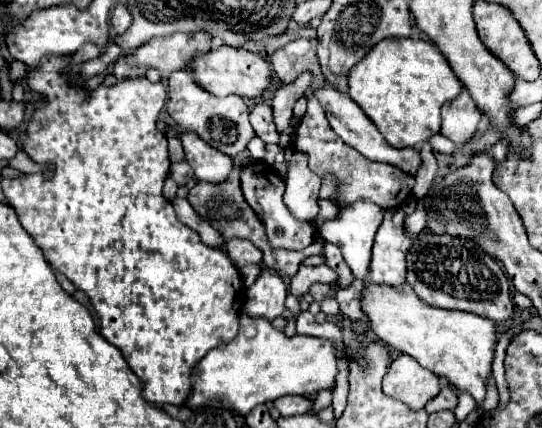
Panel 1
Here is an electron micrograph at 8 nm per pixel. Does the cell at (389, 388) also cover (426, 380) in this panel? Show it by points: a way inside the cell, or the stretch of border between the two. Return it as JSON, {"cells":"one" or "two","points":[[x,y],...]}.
{"cells":"one","points":[[400,380]]}

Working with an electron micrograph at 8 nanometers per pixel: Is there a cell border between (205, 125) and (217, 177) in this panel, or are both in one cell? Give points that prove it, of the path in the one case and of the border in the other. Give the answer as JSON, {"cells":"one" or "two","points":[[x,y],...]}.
{"cells":"two","points":[[180,134],[196,133],[210,147],[226,155],[233,156]]}

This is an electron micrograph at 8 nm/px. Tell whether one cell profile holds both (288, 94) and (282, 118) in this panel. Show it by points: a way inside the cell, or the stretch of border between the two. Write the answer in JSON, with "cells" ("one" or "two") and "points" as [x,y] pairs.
{"cells":"one","points":[[281,105]]}

